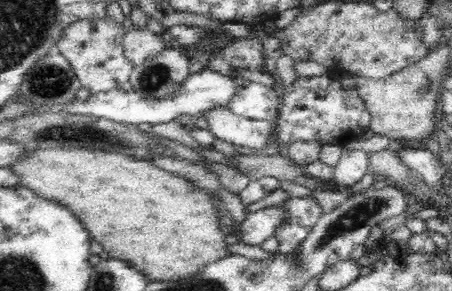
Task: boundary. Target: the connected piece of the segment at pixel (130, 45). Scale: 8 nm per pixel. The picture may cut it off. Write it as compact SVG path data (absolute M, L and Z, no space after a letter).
M138 27L138 29L130 29L124 37L124 51L126 51L126 59L132 61L134 67L142 65L144 61L156 57L160 51L164 51L168 47L168 43L164 43L162 35L156 35L154 31L146 29L146 27Z

